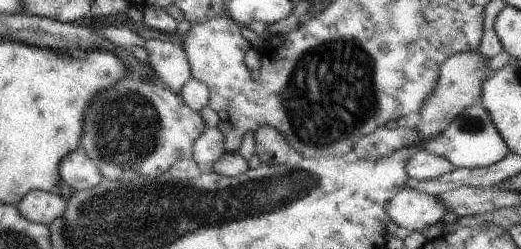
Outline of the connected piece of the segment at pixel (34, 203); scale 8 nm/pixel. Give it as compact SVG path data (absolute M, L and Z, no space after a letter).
M30 191L26 199L18 203L18 211L26 221L49 226L54 219L61 219L66 213L66 198L57 191Z

